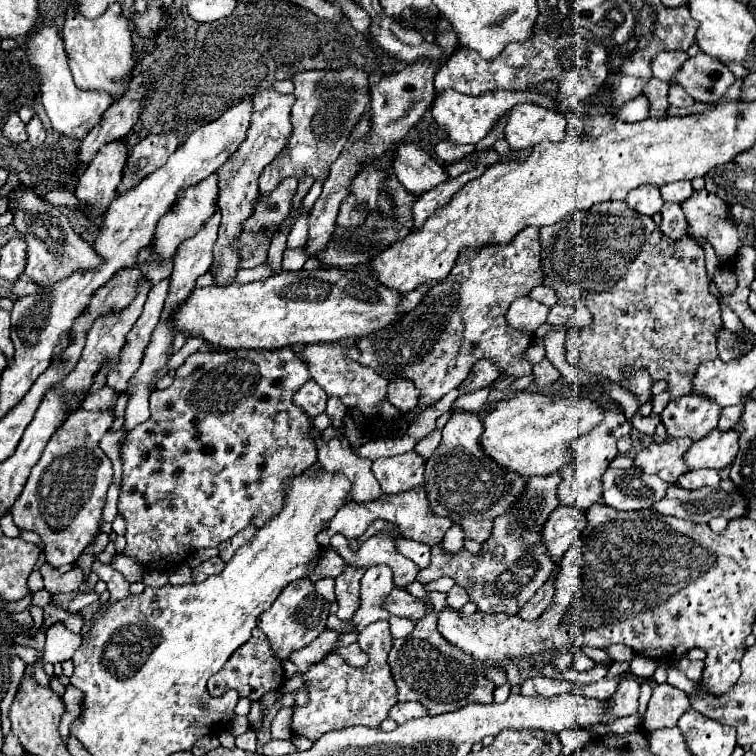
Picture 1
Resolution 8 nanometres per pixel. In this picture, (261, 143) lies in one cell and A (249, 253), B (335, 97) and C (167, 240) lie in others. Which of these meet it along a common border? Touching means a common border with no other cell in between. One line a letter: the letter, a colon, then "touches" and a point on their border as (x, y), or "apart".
A: touches (240, 231)
B: touches (283, 147)
C: touches (217, 189)

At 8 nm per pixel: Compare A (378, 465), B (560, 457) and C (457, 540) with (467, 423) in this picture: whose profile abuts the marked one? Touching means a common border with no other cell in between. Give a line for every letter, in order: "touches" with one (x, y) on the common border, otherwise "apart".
A: touches (424, 474)
B: touches (491, 459)
C: touches (460, 527)

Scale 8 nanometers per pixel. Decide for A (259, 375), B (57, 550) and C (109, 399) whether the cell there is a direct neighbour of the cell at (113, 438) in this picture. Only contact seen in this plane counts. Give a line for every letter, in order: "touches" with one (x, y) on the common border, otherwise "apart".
A: touches (121, 461)
B: touches (106, 455)
C: apart

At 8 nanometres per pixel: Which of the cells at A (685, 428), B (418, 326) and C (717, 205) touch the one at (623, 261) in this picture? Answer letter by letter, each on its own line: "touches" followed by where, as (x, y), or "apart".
A: touches (681, 395)
B: touches (539, 256)
C: touches (696, 240)

